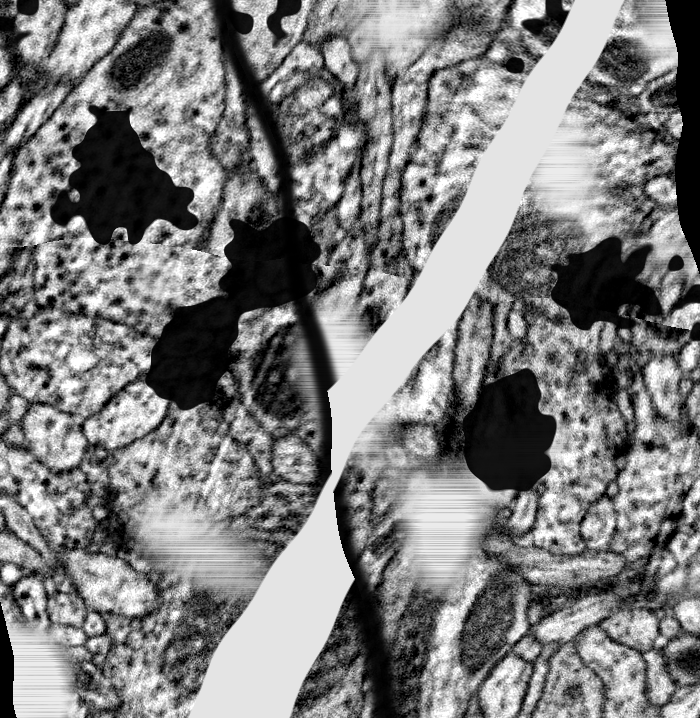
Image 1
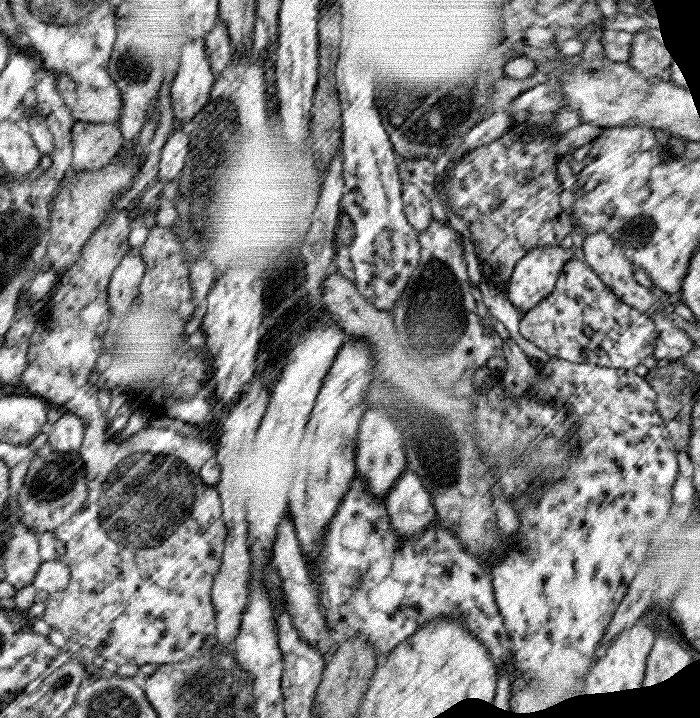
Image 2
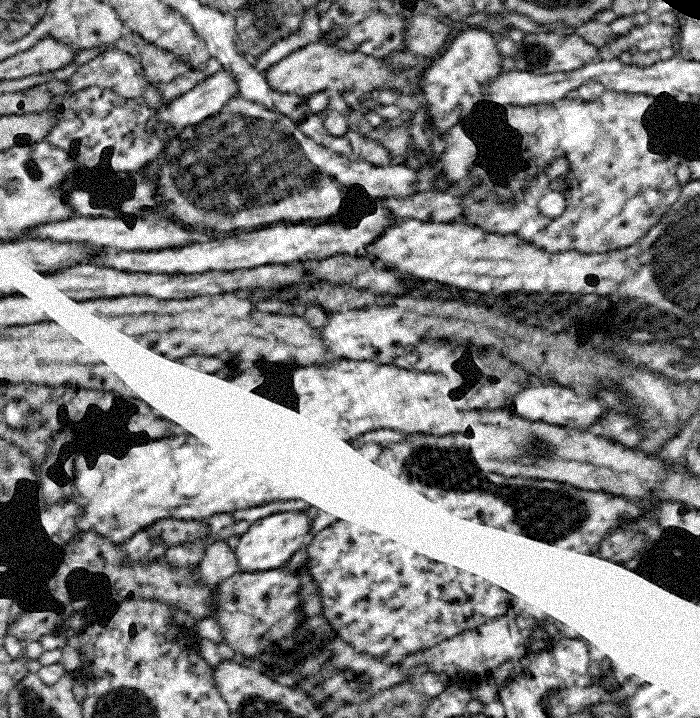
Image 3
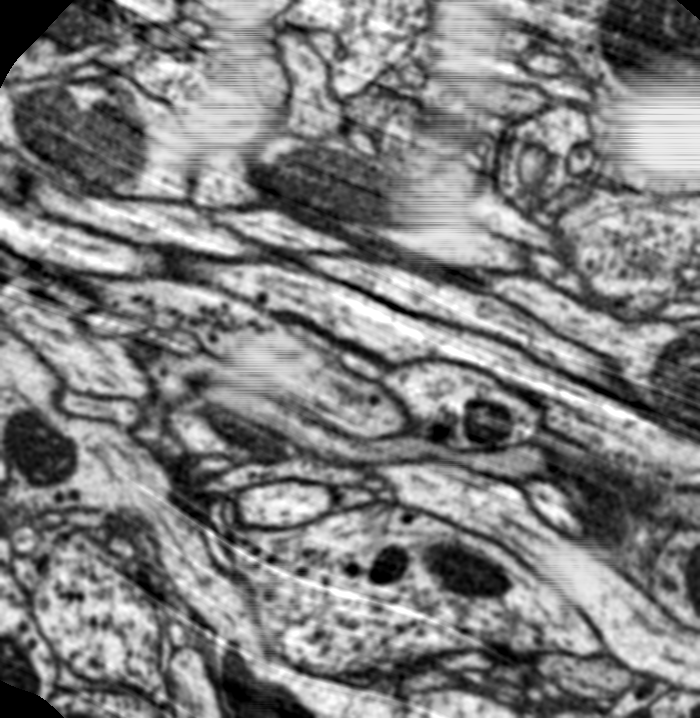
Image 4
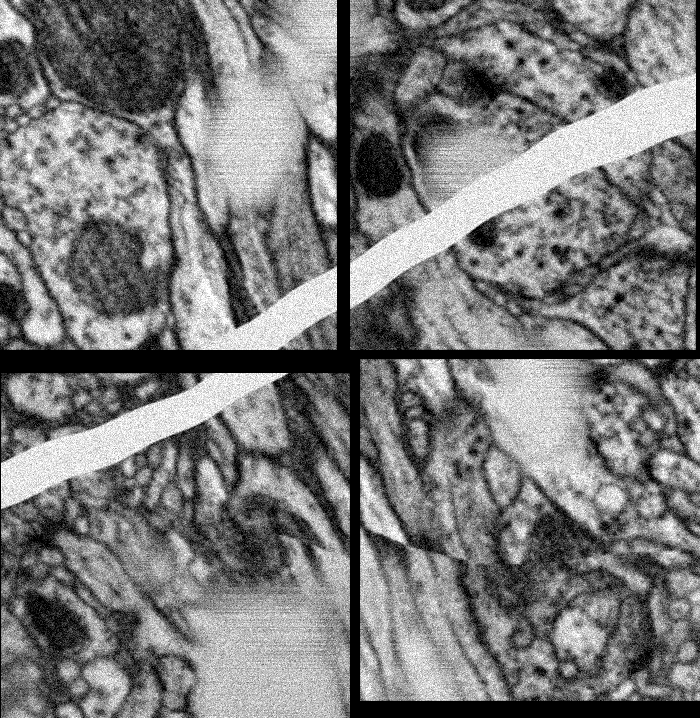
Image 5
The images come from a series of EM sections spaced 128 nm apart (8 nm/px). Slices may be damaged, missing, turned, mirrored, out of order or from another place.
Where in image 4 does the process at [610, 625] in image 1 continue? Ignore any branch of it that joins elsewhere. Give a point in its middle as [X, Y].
[273, 85]

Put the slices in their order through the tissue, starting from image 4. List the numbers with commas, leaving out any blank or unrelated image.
4, 3, 5, 2, 1

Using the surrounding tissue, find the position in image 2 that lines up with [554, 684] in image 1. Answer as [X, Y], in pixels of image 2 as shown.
[156, 73]

